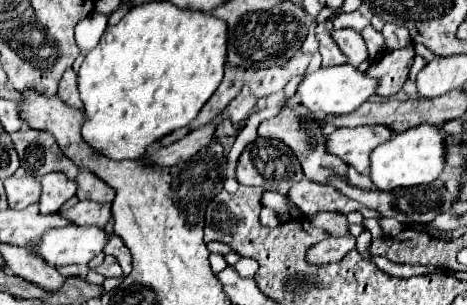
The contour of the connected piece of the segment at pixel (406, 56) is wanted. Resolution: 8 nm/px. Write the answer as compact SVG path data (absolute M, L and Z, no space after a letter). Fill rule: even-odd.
M409 45L405 49L385 51L385 55L371 63L367 75L379 79L377 93L383 97L391 97L401 91L403 83L409 77L409 69L415 59L415 49Z

